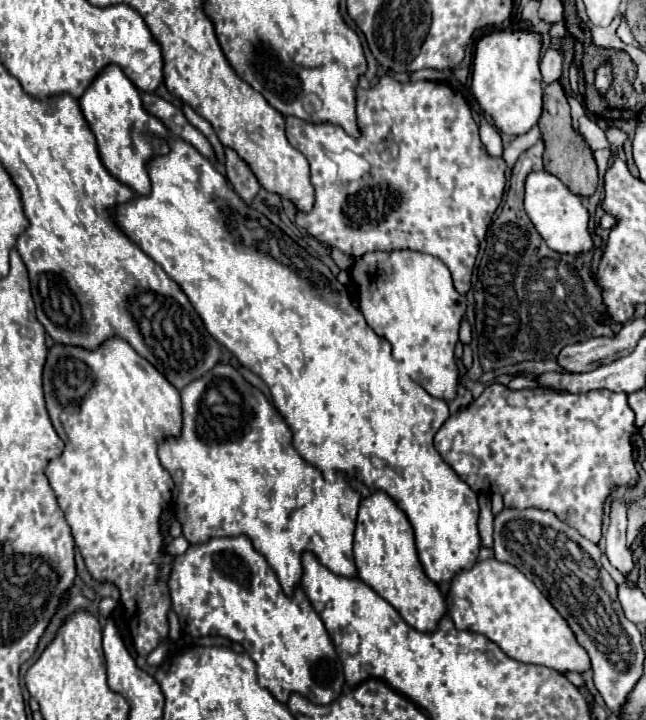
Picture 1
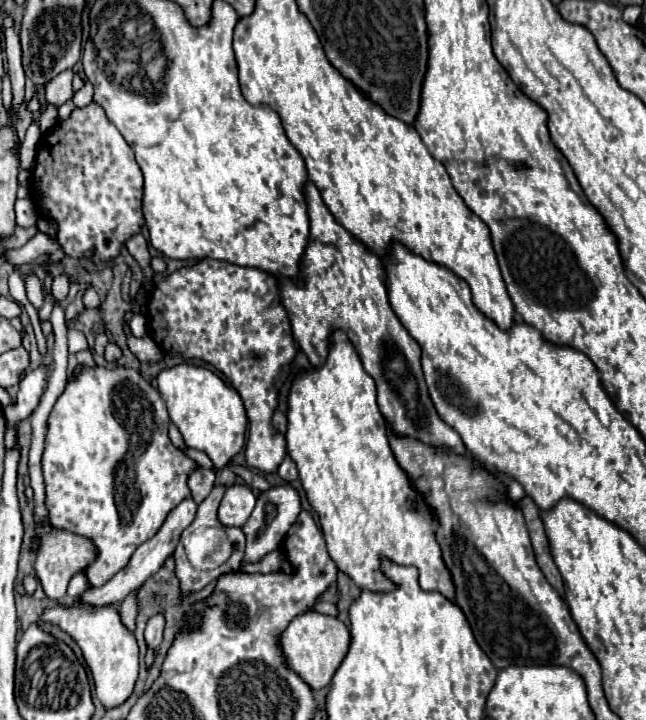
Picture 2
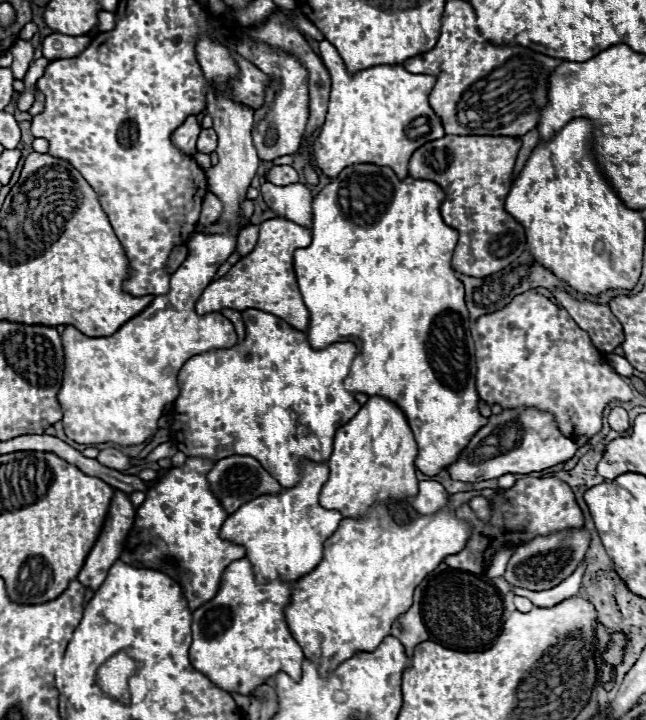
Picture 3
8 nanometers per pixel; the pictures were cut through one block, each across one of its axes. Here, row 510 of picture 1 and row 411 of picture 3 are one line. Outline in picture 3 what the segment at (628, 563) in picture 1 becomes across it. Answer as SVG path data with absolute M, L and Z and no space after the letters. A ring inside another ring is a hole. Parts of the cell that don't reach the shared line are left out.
M612 408L610 410L610 416L608 416L608 422L610 422L610 428L616 430L616 432L624 432L630 424L628 424L628 414L624 408Z

